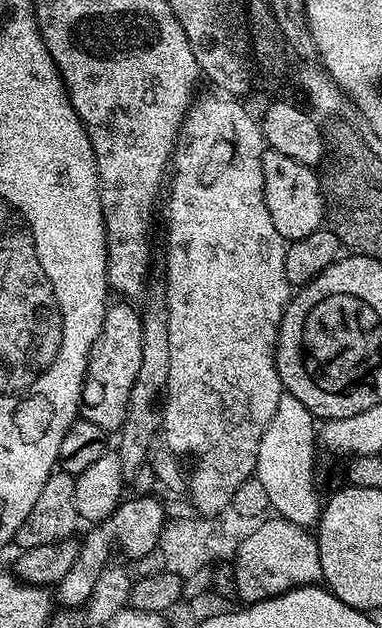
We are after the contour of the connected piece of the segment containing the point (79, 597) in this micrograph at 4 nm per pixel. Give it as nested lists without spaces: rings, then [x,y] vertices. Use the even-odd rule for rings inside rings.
[[[131,495],[120,501],[108,521],[88,528],[91,530],[88,531],[87,538],[82,538],[77,563],[73,563],[73,571],[69,571],[69,575],[65,575],[65,579],[61,579],[57,586],[58,604],[60,601],[60,606],[69,609],[86,606],[93,591],[93,583],[97,583],[97,575],[101,575],[103,568],[112,560],[111,545],[119,544],[131,559],[148,555],[149,551],[159,547],[167,520],[164,502],[162,500],[159,502],[155,495]]]

